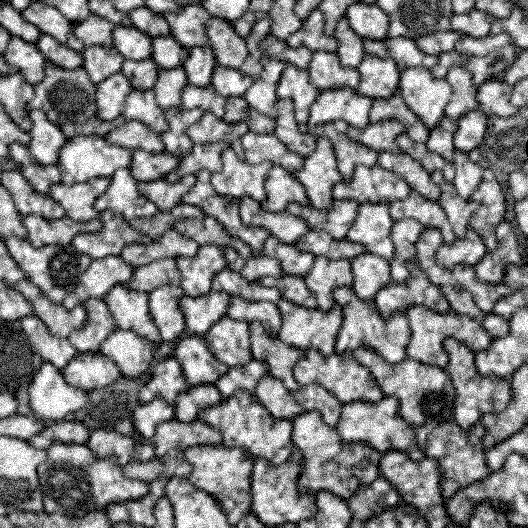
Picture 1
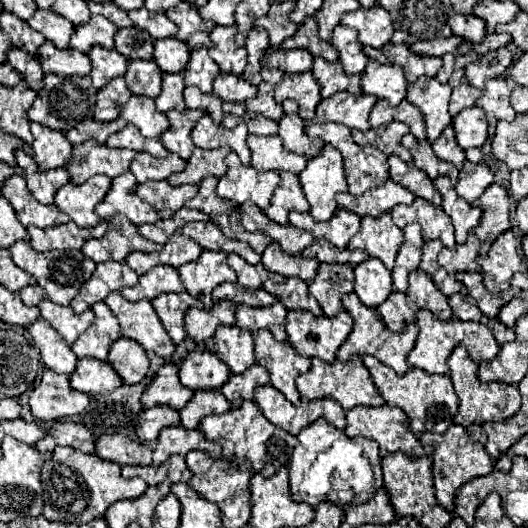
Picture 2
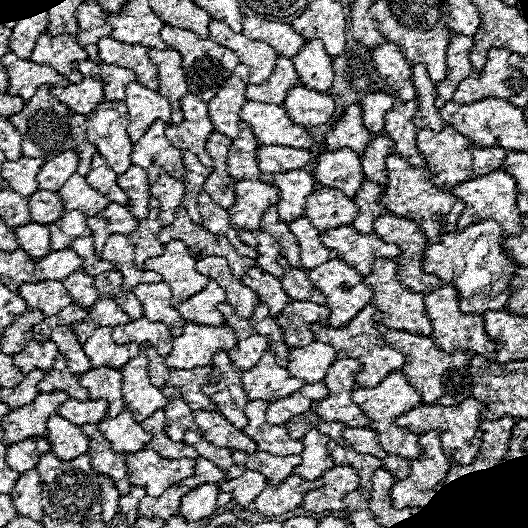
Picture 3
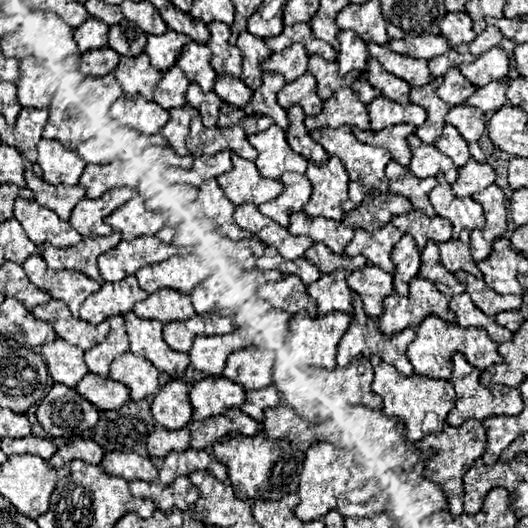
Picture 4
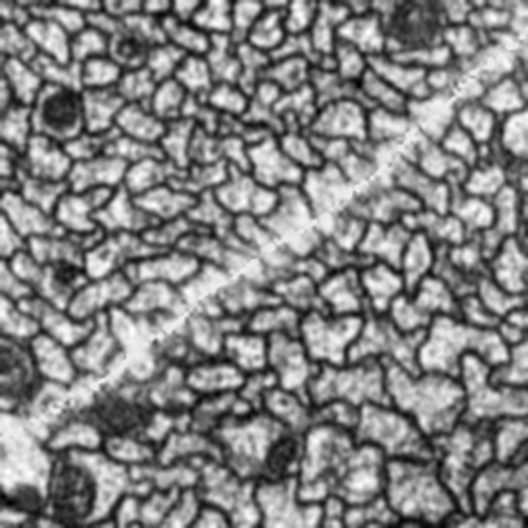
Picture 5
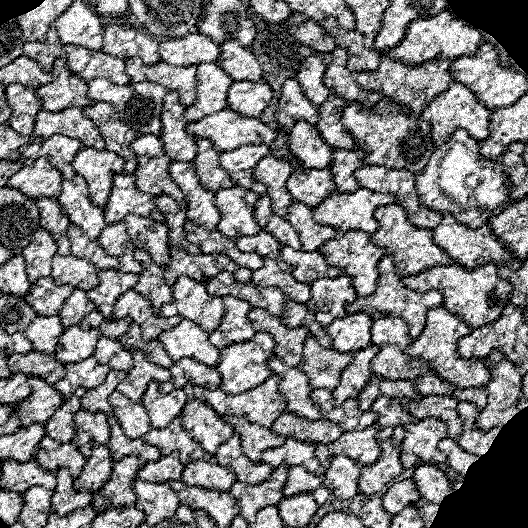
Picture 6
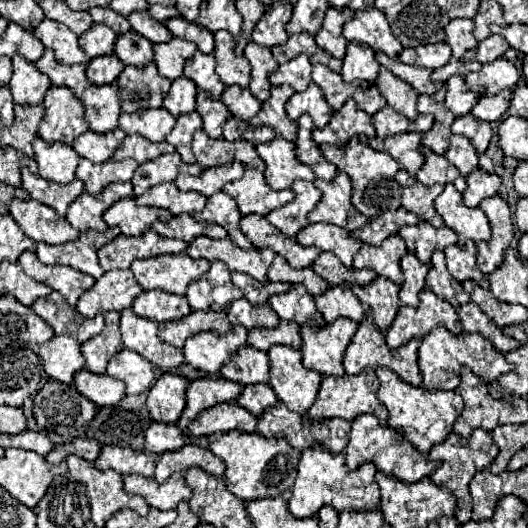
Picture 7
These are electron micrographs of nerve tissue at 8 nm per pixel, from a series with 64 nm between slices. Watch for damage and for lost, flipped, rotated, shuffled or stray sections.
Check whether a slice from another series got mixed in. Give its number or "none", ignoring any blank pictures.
none

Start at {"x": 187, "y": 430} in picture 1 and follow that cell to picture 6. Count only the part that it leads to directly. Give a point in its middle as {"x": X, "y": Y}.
{"x": 339, "y": 78}

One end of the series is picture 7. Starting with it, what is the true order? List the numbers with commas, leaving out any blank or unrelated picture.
7, 4, 5, 6, 2, 3, 1

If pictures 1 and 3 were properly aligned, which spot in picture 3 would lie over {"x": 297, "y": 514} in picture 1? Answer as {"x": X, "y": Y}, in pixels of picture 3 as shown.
{"x": 511, "y": 218}

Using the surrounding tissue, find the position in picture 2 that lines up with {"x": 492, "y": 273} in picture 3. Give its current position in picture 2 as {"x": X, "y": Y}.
{"x": 344, "y": 479}

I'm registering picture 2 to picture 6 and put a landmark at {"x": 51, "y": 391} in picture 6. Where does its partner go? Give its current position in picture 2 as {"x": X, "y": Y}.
{"x": 220, "y": 21}

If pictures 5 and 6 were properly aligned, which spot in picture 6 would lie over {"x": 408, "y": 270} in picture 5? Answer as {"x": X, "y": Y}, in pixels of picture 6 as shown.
{"x": 362, "y": 360}

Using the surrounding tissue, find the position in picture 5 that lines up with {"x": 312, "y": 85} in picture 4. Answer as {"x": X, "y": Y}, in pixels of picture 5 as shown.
{"x": 312, "y": 98}

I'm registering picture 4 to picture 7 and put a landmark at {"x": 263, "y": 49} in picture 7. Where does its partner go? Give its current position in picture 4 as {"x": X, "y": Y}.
{"x": 257, "y": 41}

